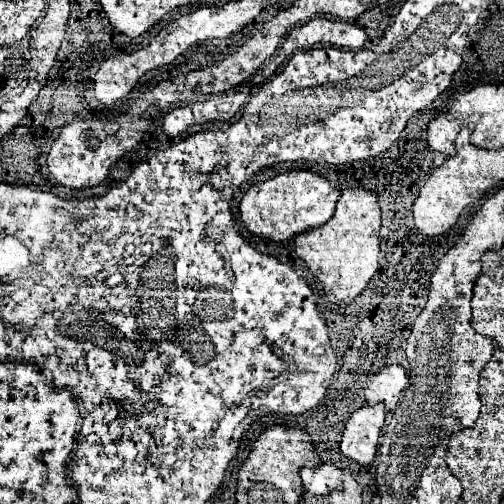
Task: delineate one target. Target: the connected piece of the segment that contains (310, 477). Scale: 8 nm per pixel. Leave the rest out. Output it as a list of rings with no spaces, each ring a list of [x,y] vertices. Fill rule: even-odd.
[[[321,462],[315,468],[301,468],[301,480],[305,490],[311,494],[329,494],[333,490],[341,490],[343,474],[337,464]]]

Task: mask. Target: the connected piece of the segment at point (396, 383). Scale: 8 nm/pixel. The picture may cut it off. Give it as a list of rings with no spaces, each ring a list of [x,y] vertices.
[[[391,364],[375,372],[365,388],[365,404],[385,402],[387,414],[399,404],[403,404],[403,392],[411,388],[411,376],[407,376],[407,368],[399,364]]]

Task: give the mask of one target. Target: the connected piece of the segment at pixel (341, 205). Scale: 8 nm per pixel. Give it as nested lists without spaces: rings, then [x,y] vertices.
[[[363,186],[347,188],[341,190],[337,208],[329,222],[325,222],[321,228],[307,230],[295,238],[295,252],[307,264],[307,268],[321,280],[325,294],[335,298],[349,296],[351,292],[355,292],[355,280],[375,276],[381,254],[379,228],[381,210],[377,194]]]

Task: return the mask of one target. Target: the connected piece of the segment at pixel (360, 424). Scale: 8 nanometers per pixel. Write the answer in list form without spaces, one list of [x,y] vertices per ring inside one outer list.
[[[363,406],[355,410],[343,430],[341,438],[341,454],[359,466],[369,466],[375,458],[375,448],[379,440],[379,432],[383,428],[385,406]]]

